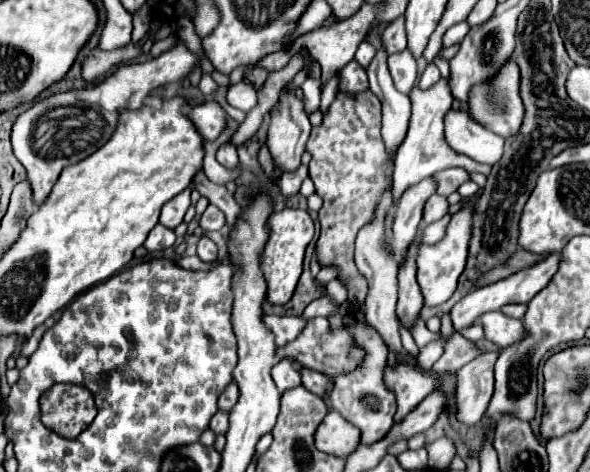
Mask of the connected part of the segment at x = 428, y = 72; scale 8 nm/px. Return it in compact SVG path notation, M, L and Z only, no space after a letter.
M430 62L430 64L426 66L426 70L424 70L424 74L422 74L422 78L420 78L418 86L420 86L422 90L426 90L426 88L430 88L432 84L436 84L436 82L438 82L438 78L440 78L440 72L438 72L438 68Z

